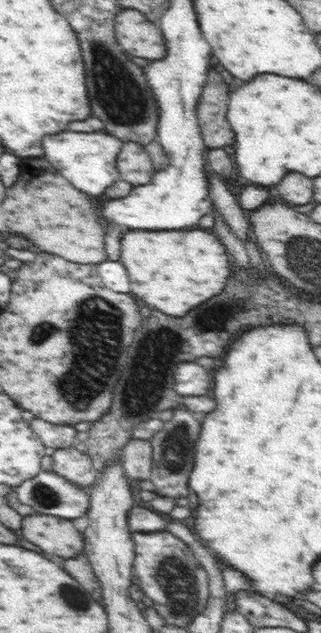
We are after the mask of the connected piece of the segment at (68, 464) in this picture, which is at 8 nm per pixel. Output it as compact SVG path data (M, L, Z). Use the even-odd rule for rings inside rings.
M75 446L61 447L61 450L59 448L56 449L52 456L54 463L52 470L79 487L85 487L85 489L87 489L89 486L92 486L95 480L95 473L98 472L98 470L93 468L93 462L88 453L79 452Z

